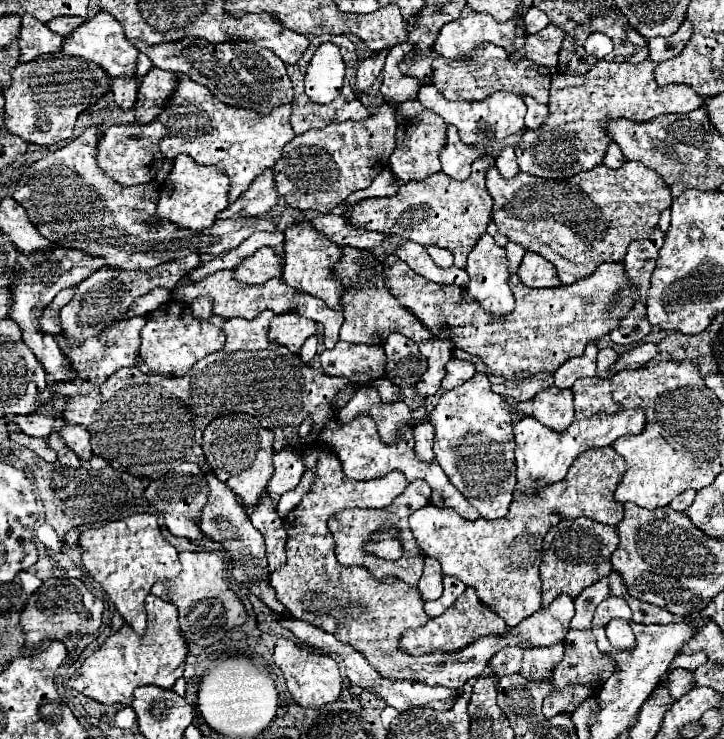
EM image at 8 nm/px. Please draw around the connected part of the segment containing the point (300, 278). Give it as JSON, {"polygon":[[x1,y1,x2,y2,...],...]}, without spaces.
{"polygon":[[310,220,294,222,284,230,284,236,286,236,286,262,282,266,282,280,294,290,322,298,330,308,342,310,342,304,340,304,342,286,332,276,332,266,334,262,338,262,342,254,340,248,334,242,330,242,326,234,322,234,320,230,314,230]]}

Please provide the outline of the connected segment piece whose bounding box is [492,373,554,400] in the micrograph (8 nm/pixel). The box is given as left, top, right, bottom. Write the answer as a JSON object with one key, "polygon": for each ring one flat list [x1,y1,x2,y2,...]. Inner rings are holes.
{"polygon":[[538,373,535,377,528,378,524,382,518,382,518,384,512,380,506,380,504,384,492,384,492,388,496,388,496,392,502,396,510,396,516,400,530,400,540,390,552,385,554,385,552,374],[540,378,546,378,546,380]]}

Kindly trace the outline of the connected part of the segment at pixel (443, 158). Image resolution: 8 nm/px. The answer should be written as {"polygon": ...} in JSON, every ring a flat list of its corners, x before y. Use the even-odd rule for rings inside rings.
{"polygon":[[446,126,446,146,442,148,440,154,440,164,442,164,442,172,456,178,456,180,464,180,470,174,470,166,476,158,484,156,482,150,478,150,476,146,464,146,458,138,456,126]]}

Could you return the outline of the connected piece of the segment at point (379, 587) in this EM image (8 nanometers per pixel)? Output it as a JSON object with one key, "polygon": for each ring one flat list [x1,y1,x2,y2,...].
{"polygon":[[320,452,318,454,318,478,312,486,312,492,308,492,302,502,282,520,284,530,288,534,286,538,286,566,274,570,270,574,270,584,276,590,278,600,290,610,290,614,298,620,306,620,310,624,314,624,316,628,334,634,340,642,352,644,358,652,362,652,366,656,366,660,384,676,390,680,414,680,414,682,422,682,428,686,444,686,444,688,462,688,462,684,472,678,472,676,480,676,486,668,486,664,490,662,490,658,502,650,504,646,520,646,520,648,530,648,530,646,552,646,556,642,562,642,570,620,574,616,574,600,566,594,560,594,548,608,540,608,538,612,534,612,530,618,524,618,518,626,508,628,504,634,500,634,498,638,494,636,486,636,486,638,478,638,478,642,472,642,472,646,464,646,462,650,456,650,454,654,424,654,424,656,412,656,406,650,400,648,400,636,410,630,410,628,418,628,424,622,430,620,430,616,424,612,424,600,420,598,416,588,408,588,404,582,396,582,396,580,384,580,378,582,374,576,370,576,370,572,366,568,344,568,342,564,338,564,336,556,334,556,334,542,326,526,328,518,342,510,342,508,386,508,396,496,402,494,402,490,406,488,408,480,404,478,402,472,390,472,386,476,374,478,374,480,354,480,348,478,342,470,342,464,338,460,336,454,328,454,328,452]]}

